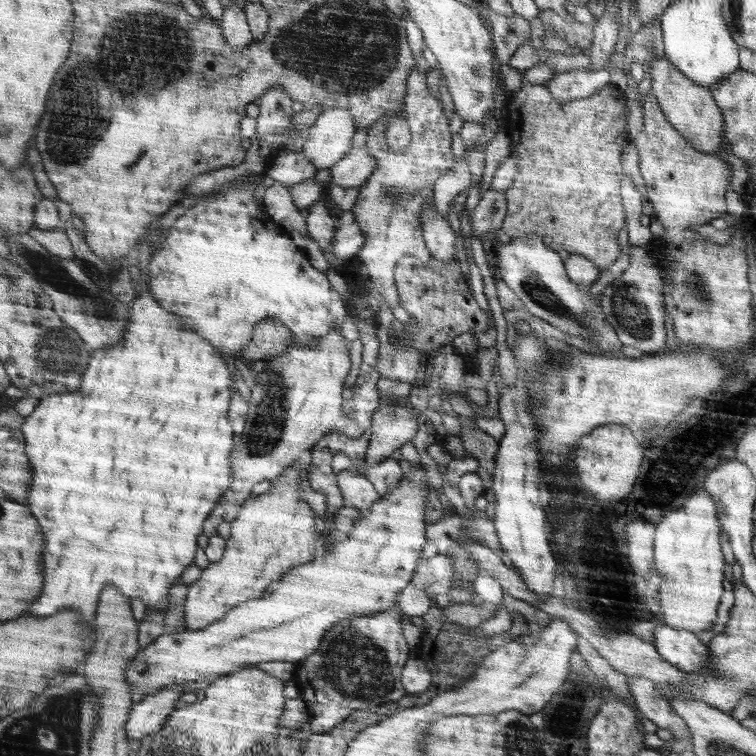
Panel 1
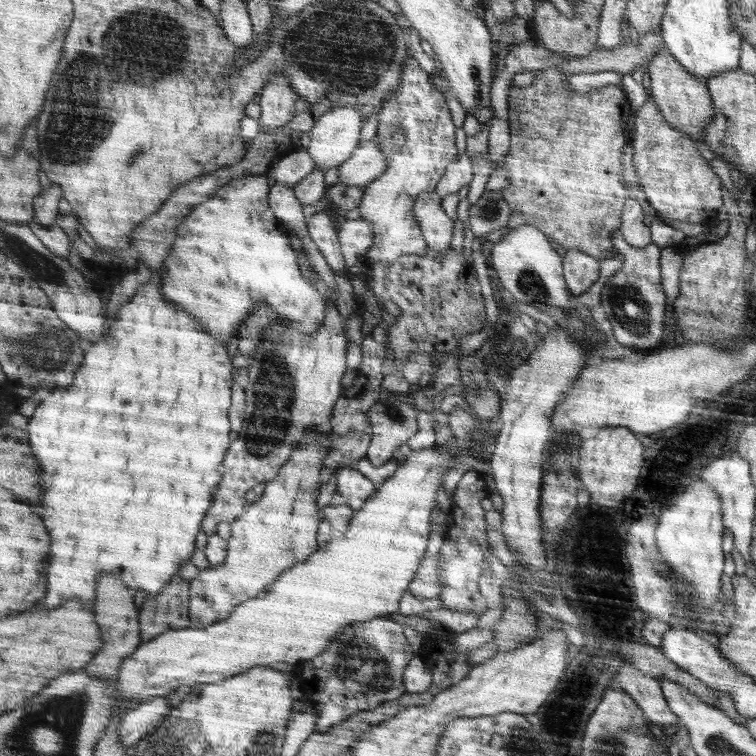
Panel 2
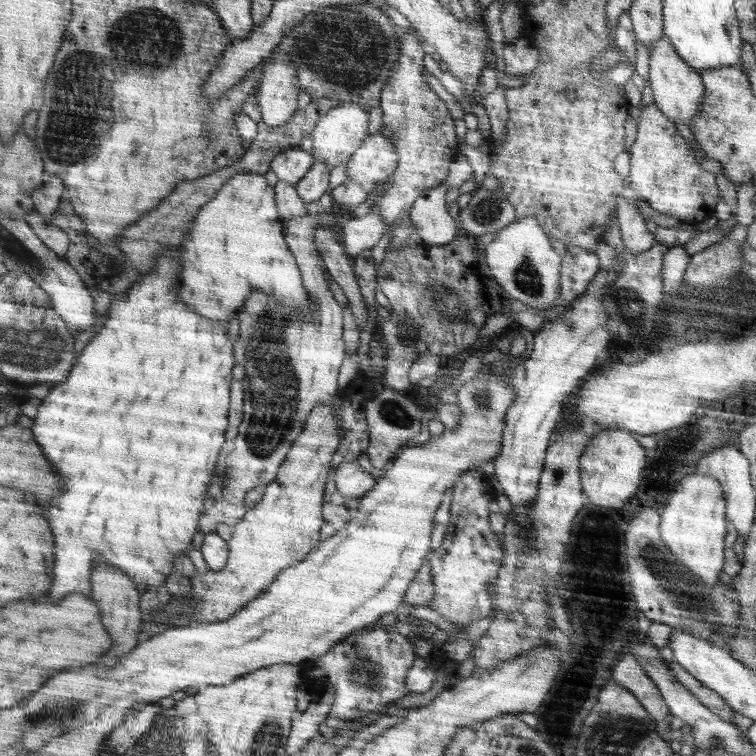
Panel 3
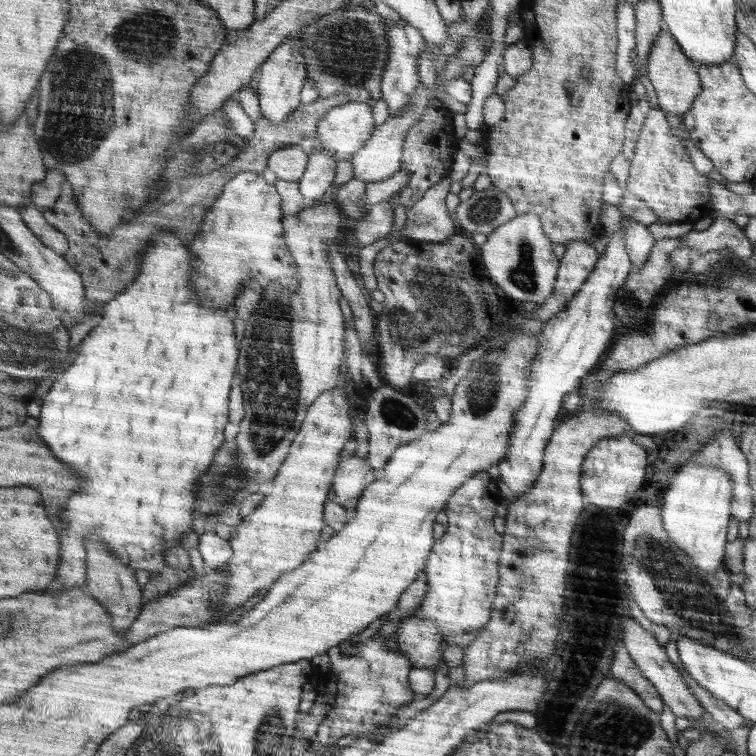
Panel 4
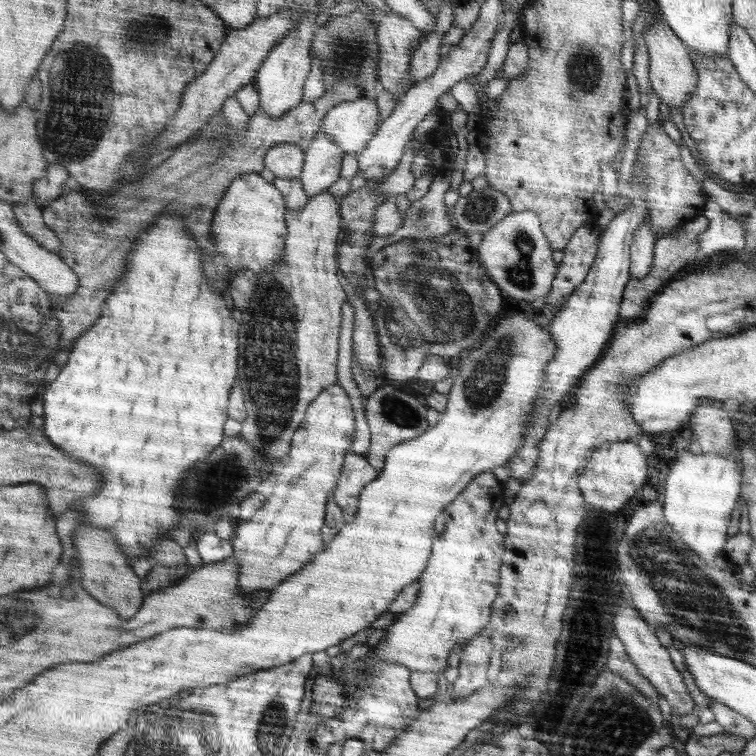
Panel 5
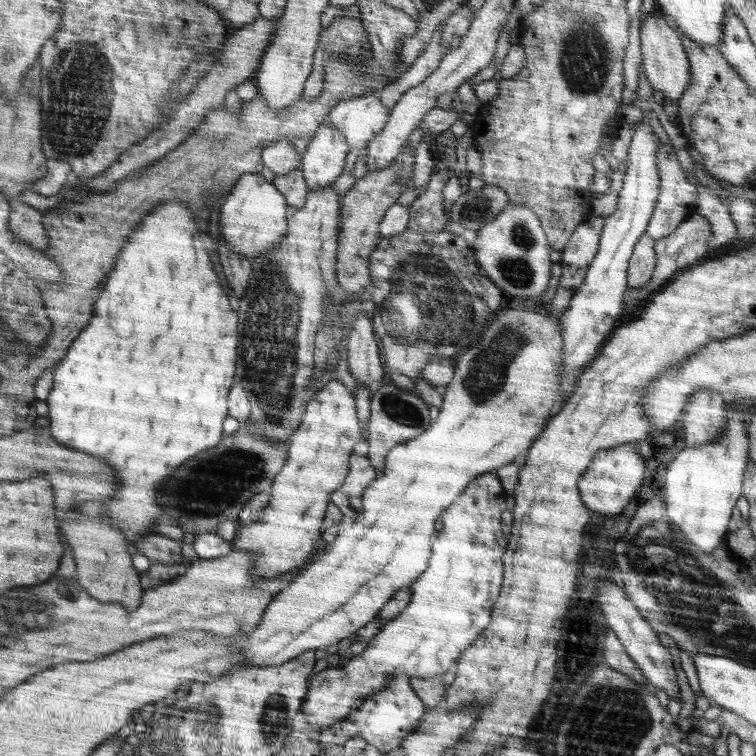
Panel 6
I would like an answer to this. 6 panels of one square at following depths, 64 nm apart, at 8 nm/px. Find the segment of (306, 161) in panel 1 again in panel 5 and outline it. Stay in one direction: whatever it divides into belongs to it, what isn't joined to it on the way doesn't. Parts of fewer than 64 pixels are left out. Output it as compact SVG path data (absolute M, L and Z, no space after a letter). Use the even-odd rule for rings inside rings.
M280 143L267 150L266 165L278 178L295 179L305 159L303 147L297 143Z

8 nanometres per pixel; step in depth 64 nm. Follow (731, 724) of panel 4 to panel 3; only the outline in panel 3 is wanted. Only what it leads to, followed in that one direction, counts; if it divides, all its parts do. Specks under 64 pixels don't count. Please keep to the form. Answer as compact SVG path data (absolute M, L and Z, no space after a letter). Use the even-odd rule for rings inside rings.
M676 662L670 663L670 672L676 675L678 680L688 687L688 690L692 691L692 694L696 695L696 698L707 706L712 712L715 712L716 716L723 718L726 722L733 724L733 709L731 709L725 700L716 694L713 690L710 690L707 686L704 686L699 680L696 680L690 675L680 664Z

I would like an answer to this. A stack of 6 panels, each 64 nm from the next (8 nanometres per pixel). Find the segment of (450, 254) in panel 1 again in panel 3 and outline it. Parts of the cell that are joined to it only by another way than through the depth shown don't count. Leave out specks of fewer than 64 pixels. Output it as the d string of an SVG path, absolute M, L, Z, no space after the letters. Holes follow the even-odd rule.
M439 185L420 194L409 217L423 242L444 246L457 236L456 222L446 207L446 188Z

